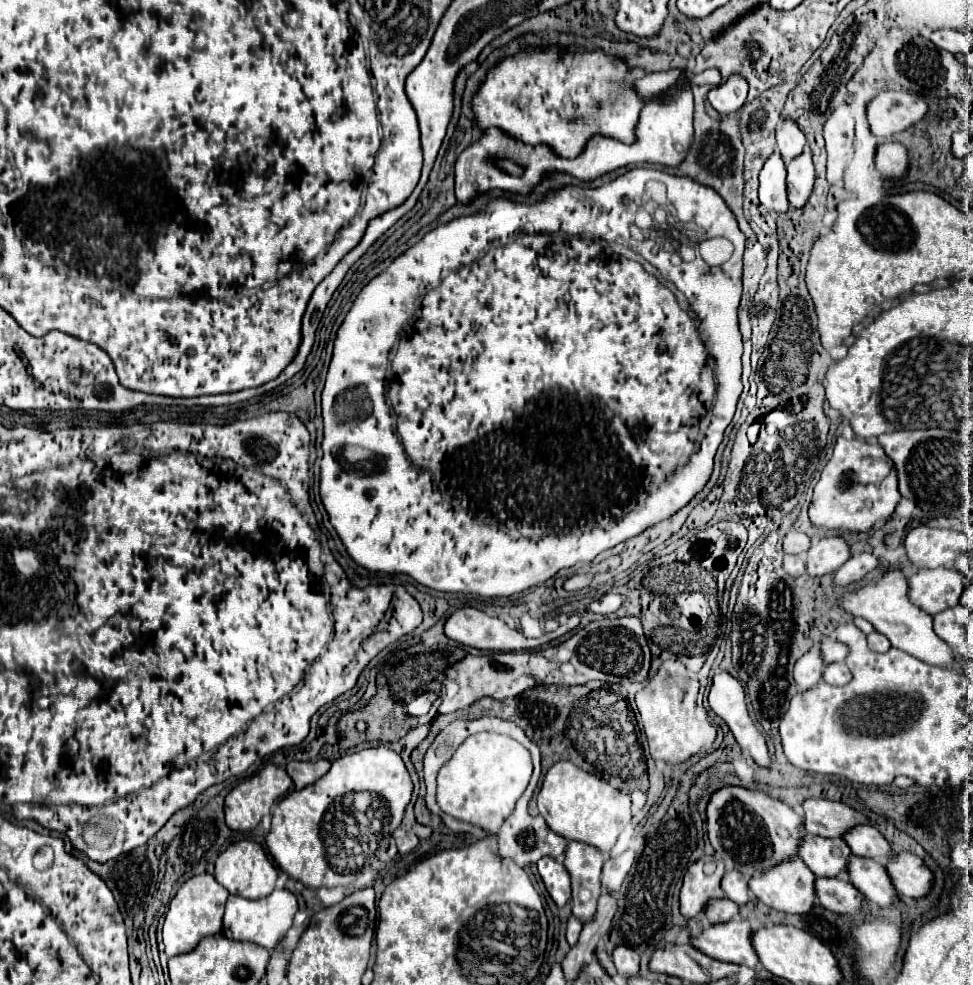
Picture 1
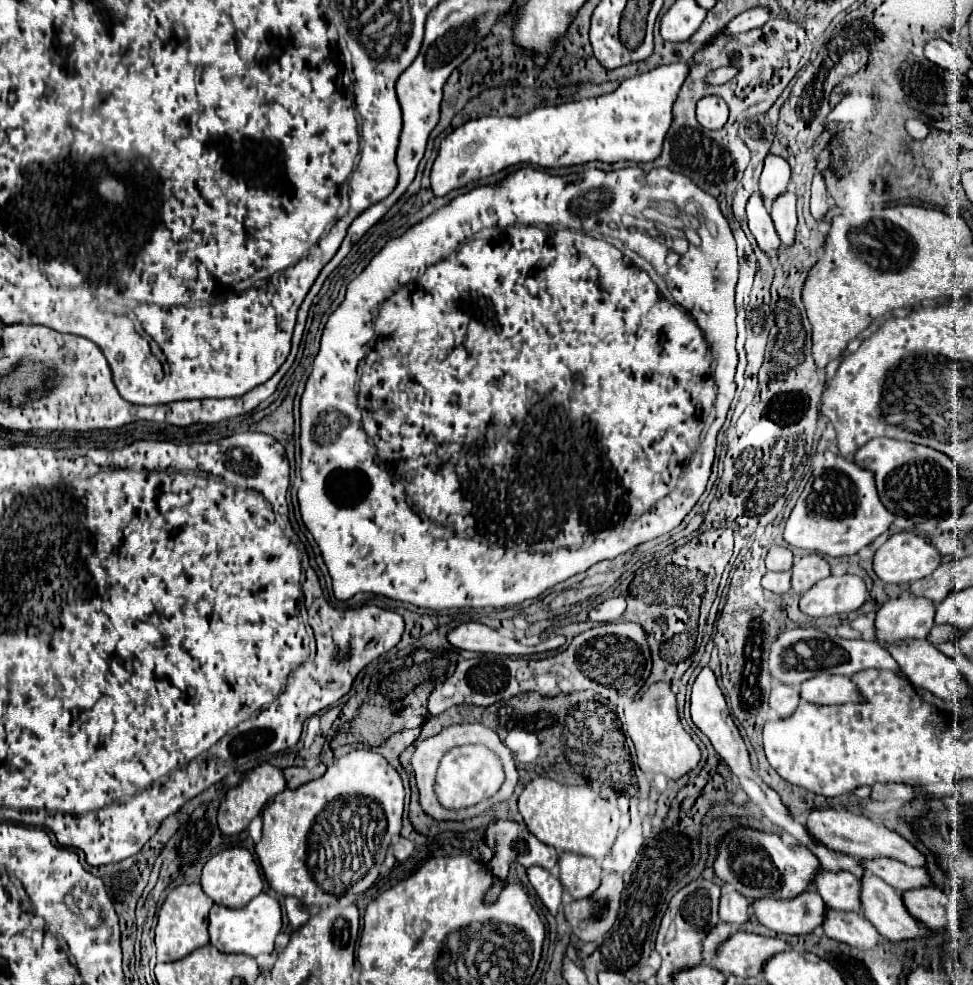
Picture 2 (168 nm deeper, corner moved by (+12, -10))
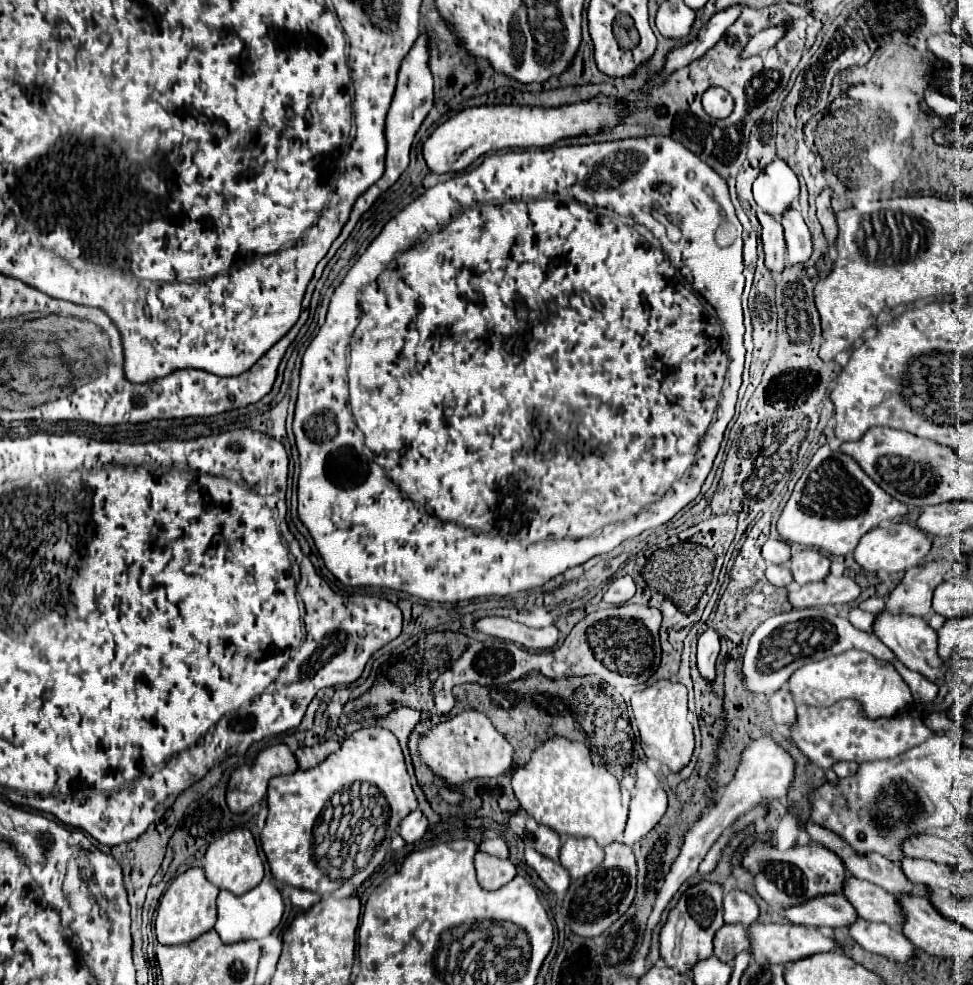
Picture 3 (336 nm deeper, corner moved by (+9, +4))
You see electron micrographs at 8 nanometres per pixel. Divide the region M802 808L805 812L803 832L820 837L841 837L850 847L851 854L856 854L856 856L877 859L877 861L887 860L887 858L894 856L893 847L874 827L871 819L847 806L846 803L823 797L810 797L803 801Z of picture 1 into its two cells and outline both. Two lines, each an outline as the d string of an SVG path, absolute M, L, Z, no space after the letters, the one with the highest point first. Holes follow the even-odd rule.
M810 797L803 801L802 808L805 812L802 831L820 837L841 837L852 826L872 824L867 815L839 800Z
M874 824L852 826L841 838L850 847L851 854L856 856L877 859L877 861L894 856L893 847Z

